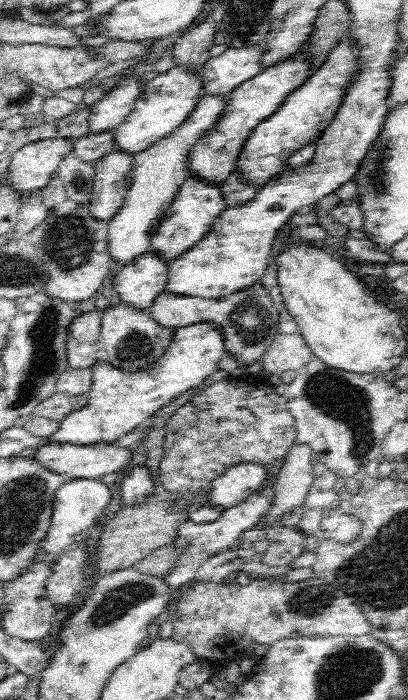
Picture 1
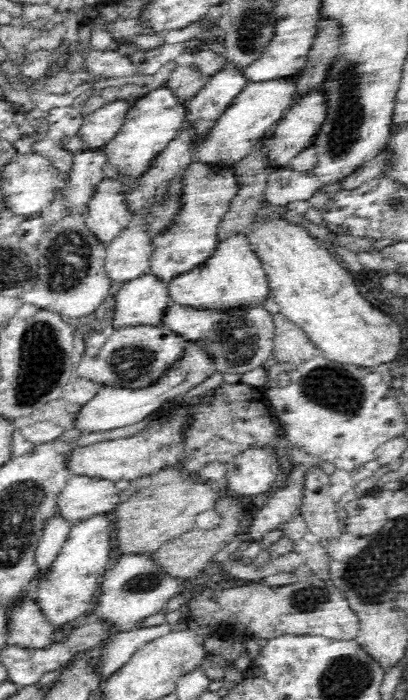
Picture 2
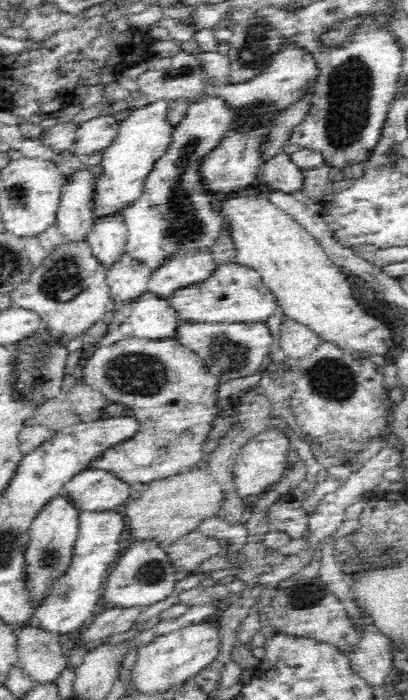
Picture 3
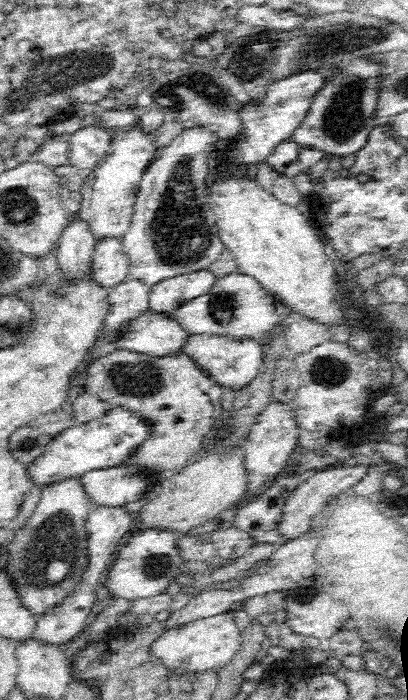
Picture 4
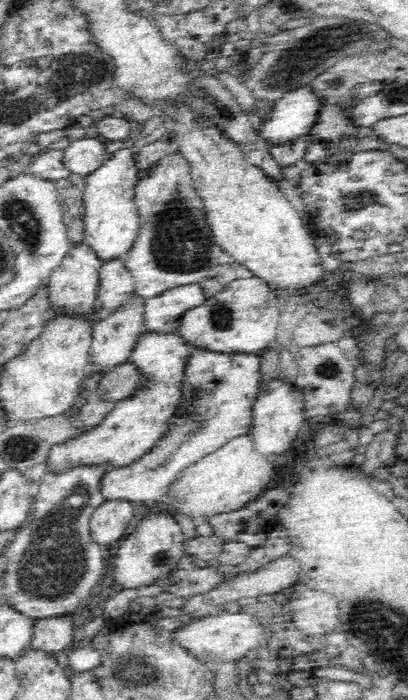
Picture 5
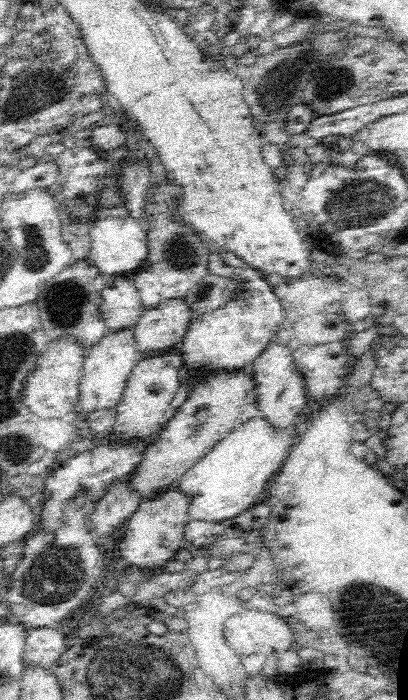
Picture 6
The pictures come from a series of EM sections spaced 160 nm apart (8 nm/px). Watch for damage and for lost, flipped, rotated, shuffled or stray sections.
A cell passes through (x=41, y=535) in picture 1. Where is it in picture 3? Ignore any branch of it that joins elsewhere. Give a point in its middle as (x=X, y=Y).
(x=0, y=575)

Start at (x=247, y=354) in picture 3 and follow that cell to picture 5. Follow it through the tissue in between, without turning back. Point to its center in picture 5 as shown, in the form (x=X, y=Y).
(x=225, y=388)

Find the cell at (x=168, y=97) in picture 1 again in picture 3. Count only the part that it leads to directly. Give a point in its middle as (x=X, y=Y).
(x=142, y=139)

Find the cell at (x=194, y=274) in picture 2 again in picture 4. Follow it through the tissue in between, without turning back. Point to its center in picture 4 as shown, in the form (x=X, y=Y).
(x=239, y=307)

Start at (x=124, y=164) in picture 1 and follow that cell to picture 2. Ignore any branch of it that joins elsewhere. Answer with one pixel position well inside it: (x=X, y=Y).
(x=109, y=217)

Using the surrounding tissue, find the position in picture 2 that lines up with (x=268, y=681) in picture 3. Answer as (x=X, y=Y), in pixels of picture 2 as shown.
(x=268, y=681)

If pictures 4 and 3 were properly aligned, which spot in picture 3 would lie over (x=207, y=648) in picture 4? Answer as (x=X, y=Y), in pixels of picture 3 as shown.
(x=207, y=648)

